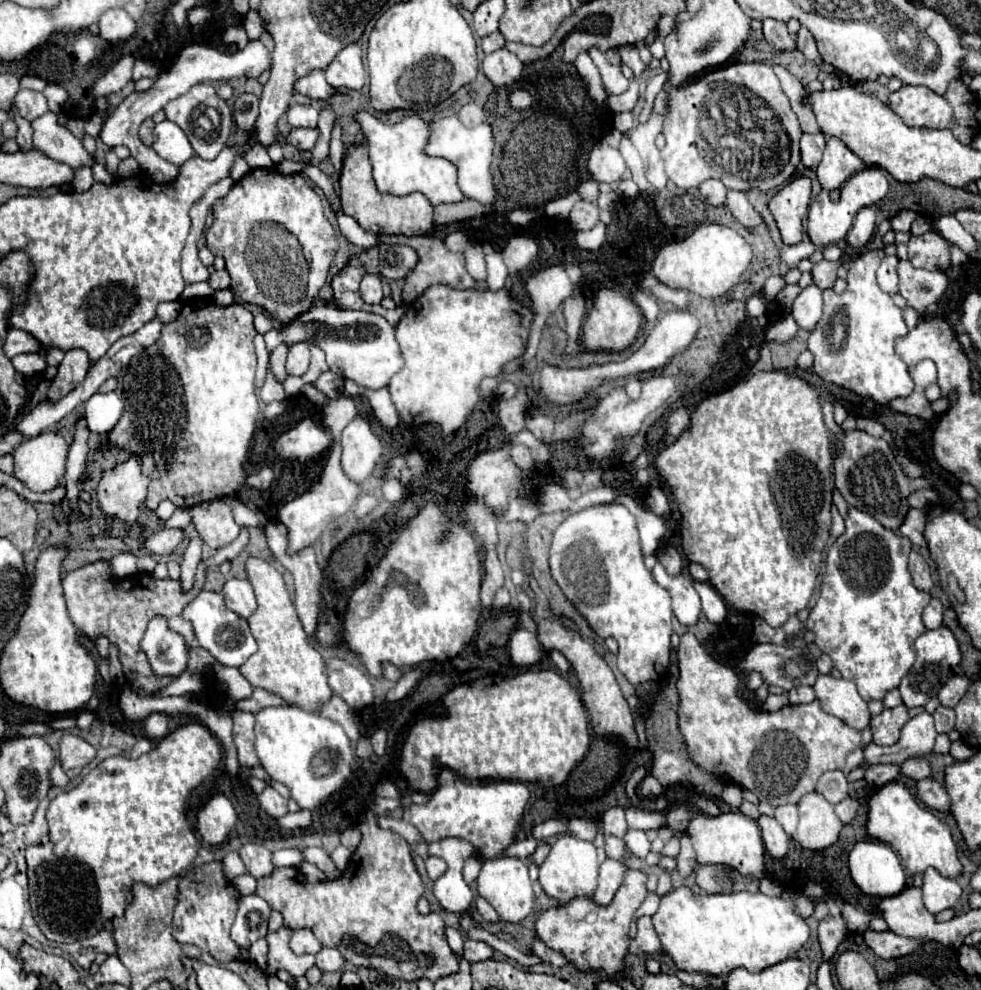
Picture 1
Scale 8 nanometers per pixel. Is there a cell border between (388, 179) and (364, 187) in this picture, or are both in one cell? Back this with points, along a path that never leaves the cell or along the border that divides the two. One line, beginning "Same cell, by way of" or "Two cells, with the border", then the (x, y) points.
Two cells, with the border (363, 143), (365, 143), (368, 149), (369, 161), (372, 165), (372, 180), (375, 180), (379, 193), (407, 196), (411, 193), (419, 192), (434, 206)

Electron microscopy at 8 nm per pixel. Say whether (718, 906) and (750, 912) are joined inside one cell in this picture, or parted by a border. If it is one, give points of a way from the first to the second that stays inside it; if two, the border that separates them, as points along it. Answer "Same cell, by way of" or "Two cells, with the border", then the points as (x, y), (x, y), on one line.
Same cell, by way of (726, 914)

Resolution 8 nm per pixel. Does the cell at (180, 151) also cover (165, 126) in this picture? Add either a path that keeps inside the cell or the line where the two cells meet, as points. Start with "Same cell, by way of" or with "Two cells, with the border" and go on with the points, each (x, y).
Same cell, by way of (172, 143)

